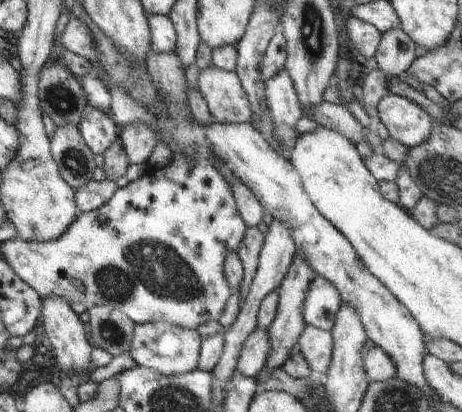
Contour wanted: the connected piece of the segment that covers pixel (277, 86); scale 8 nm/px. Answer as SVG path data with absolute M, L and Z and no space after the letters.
M286 67L265 80L265 97L273 118L275 135L290 154L299 135L295 126L303 116L303 108Z

